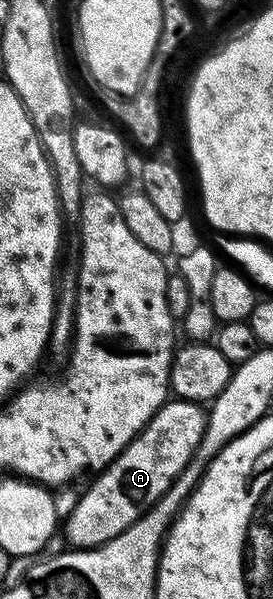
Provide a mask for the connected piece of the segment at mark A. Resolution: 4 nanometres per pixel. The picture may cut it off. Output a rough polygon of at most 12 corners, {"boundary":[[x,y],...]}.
{"boundary":[[168,400],[94,478],[63,535],[102,547],[196,456],[204,408]]}

